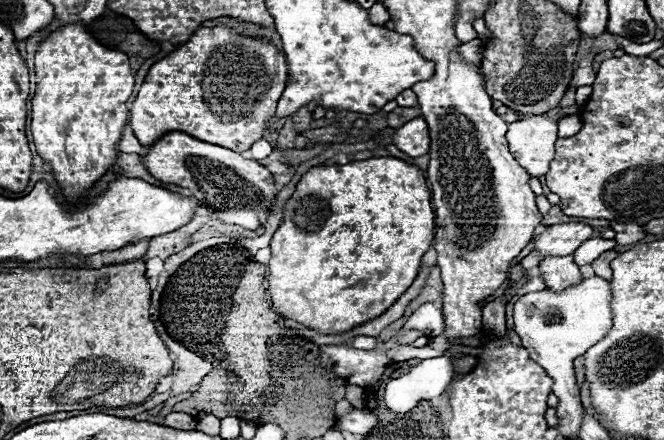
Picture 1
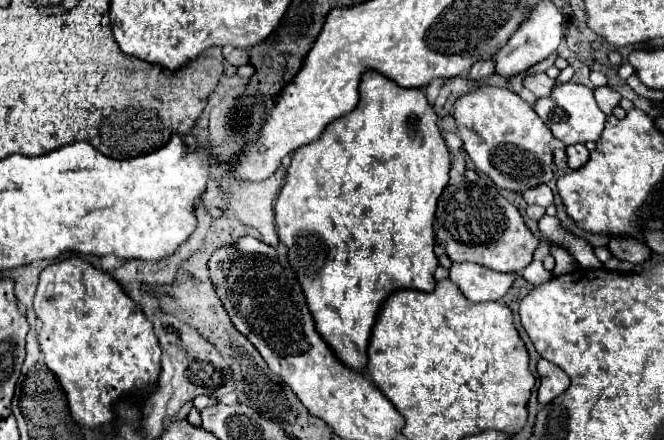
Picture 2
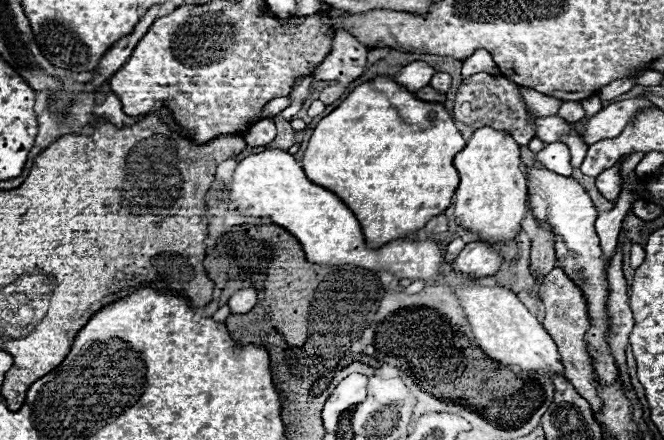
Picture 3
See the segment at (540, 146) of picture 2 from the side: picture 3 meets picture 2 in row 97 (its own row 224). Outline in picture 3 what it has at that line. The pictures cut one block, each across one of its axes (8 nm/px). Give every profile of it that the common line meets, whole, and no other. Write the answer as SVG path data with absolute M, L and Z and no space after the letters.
M490 126L478 128L472 138L466 142L466 146L454 156L454 166L460 174L460 184L456 188L454 196L454 216L456 222L468 232L476 234L478 240L484 240L488 244L500 244L504 240L510 240L518 234L522 216L526 212L526 176L520 170L520 144L510 136L506 130L494 130Z

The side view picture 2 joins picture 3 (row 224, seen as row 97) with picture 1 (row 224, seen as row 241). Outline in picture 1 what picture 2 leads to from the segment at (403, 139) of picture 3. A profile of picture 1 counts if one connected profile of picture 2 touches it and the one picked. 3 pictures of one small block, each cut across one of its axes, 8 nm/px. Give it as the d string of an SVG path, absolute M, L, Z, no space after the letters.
M382 156L382 158L368 158L368 160L354 160L348 164L318 164L314 168L310 168L302 180L296 186L296 192L292 194L292 198L286 202L284 206L284 216L282 216L282 224L276 230L274 238L272 238L272 258L268 262L268 292L270 292L270 300L272 306L284 314L286 318L298 320L304 326L316 328L322 334L338 334L338 332L346 332L358 324L364 324L368 320L374 320L376 316L384 314L414 282L414 278L418 276L420 270L420 258L424 256L424 252L430 248L432 240L434 240L434 212L432 212L432 192L426 186L426 176L424 172L416 166L410 164L406 160L394 158L394 156Z

